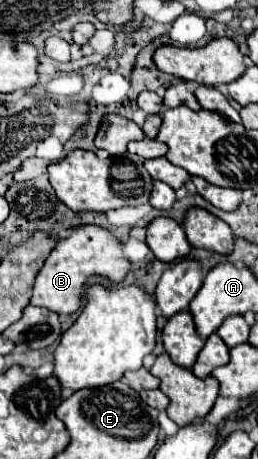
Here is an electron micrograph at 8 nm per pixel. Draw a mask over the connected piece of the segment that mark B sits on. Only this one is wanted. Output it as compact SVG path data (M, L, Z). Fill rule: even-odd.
M80 226L68 238L62 238L56 244L54 252L50 252L34 284L32 304L48 308L56 314L72 314L82 304L88 278L100 276L110 280L112 284L120 284L126 278L128 270L130 260L124 256L120 240L110 230L98 226Z

